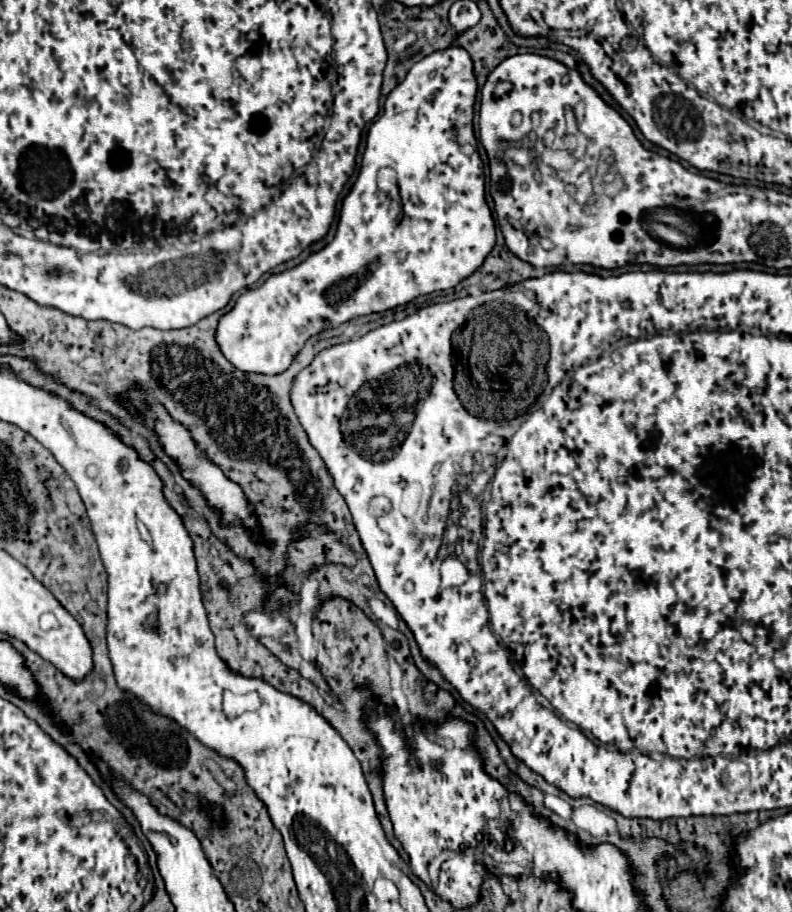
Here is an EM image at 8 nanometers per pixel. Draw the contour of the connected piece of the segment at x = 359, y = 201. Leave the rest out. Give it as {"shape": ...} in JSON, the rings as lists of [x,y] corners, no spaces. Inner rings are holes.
{"shape":[[[452,46],[452,48],[446,48],[446,50],[434,52],[434,54],[426,56],[426,58],[422,58],[420,62],[416,62],[410,68],[410,72],[406,74],[404,82],[400,82],[388,94],[386,104],[384,104],[384,114],[368,130],[366,150],[364,150],[364,156],[362,156],[362,168],[360,168],[360,174],[358,174],[352,190],[342,200],[340,220],[338,220],[338,228],[336,228],[336,234],[334,234],[332,242],[326,244],[322,250],[310,254],[302,264],[298,264],[298,266],[294,266],[294,268],[290,268],[286,272],[272,274],[262,286],[246,290],[236,300],[234,308],[230,312],[226,312],[226,314],[220,316],[214,340],[218,344],[218,350],[226,356],[226,360],[230,360],[242,372],[256,372],[256,374],[270,374],[270,376],[272,374],[282,374],[292,364],[292,360],[296,358],[296,354],[302,350],[302,346],[306,344],[306,340],[312,338],[314,334],[322,332],[324,328],[330,330],[330,328],[336,328],[336,326],[340,326],[340,324],[344,324],[344,322],[348,322],[352,318],[368,316],[368,314],[374,314],[374,312],[384,312],[384,310],[396,308],[400,304],[406,304],[406,302],[422,296],[422,294],[430,294],[434,290],[454,288],[458,282],[462,282],[464,278],[468,278],[470,274],[474,274],[482,266],[482,262],[486,260],[486,256],[492,252],[492,248],[496,244],[496,226],[494,226],[492,212],[490,212],[490,208],[486,204],[486,198],[484,198],[484,166],[482,166],[480,154],[476,150],[476,138],[472,136],[472,126],[470,126],[470,122],[472,122],[472,108],[474,108],[474,100],[476,100],[476,90],[478,90],[478,84],[476,84],[476,76],[474,76],[470,54],[466,50],[462,50],[462,48]],[[456,120],[460,120],[460,128],[470,126],[470,130],[464,134],[464,136],[468,136],[470,142],[460,142],[458,140],[460,130],[454,128]],[[378,168],[396,168],[398,182],[400,182],[400,202],[376,200],[376,174],[378,174]]]}

